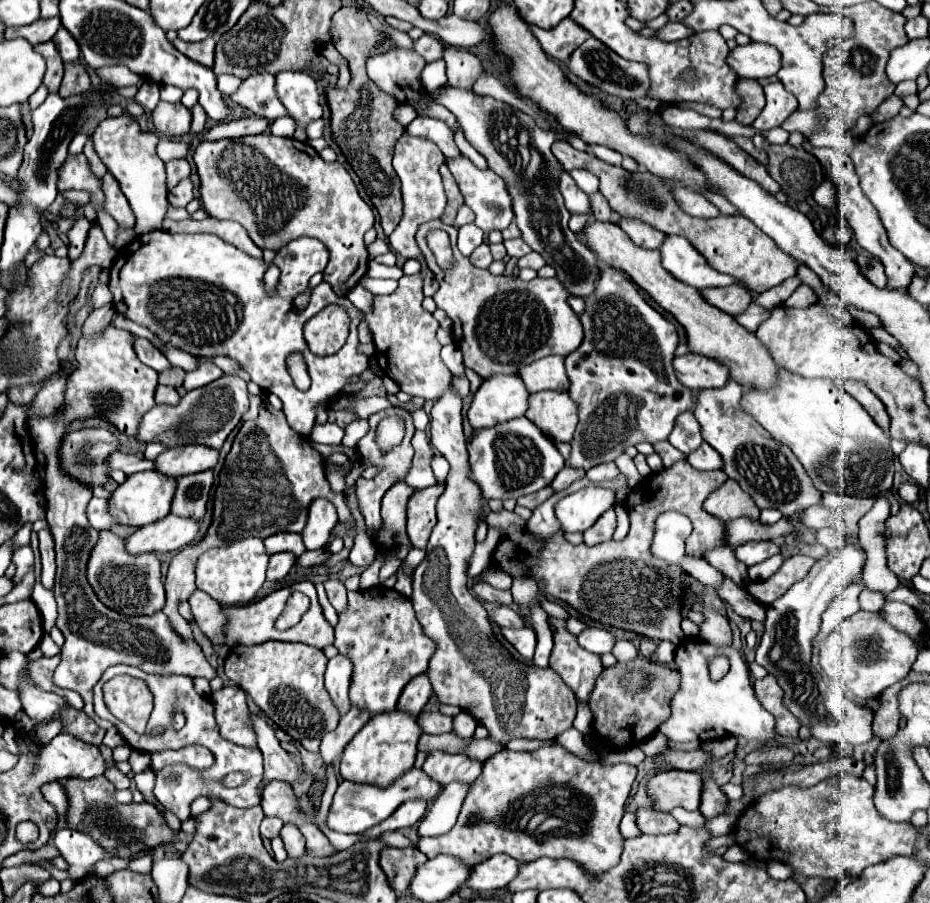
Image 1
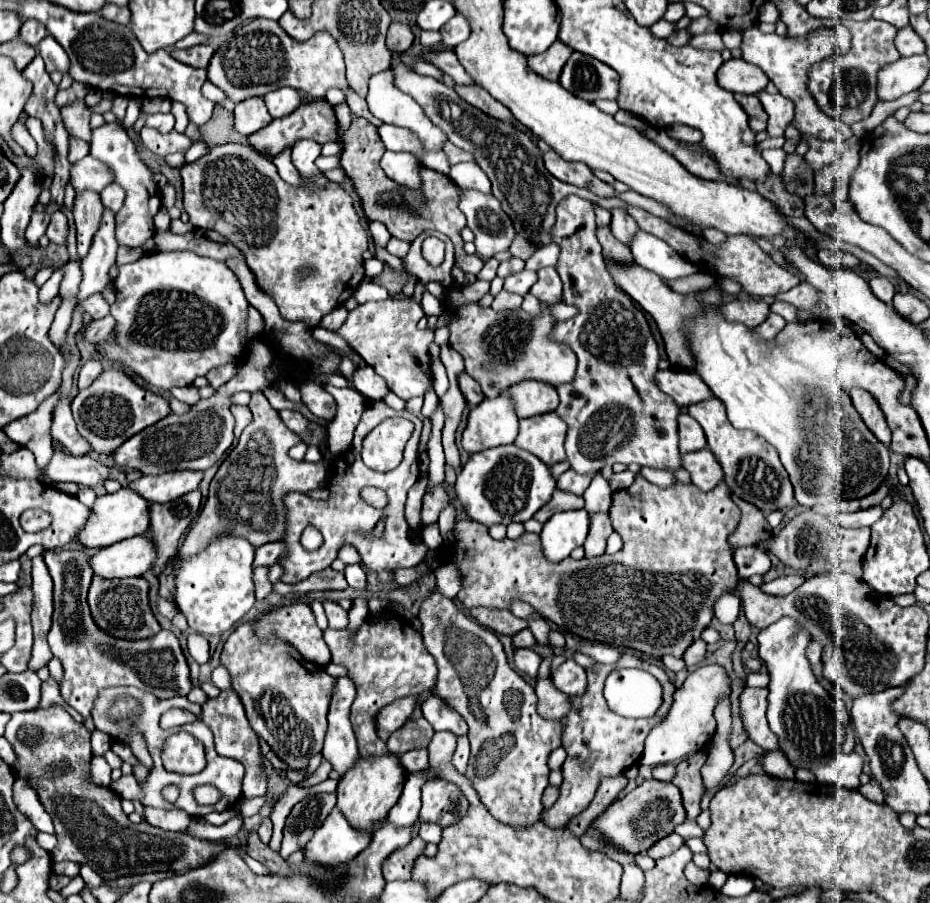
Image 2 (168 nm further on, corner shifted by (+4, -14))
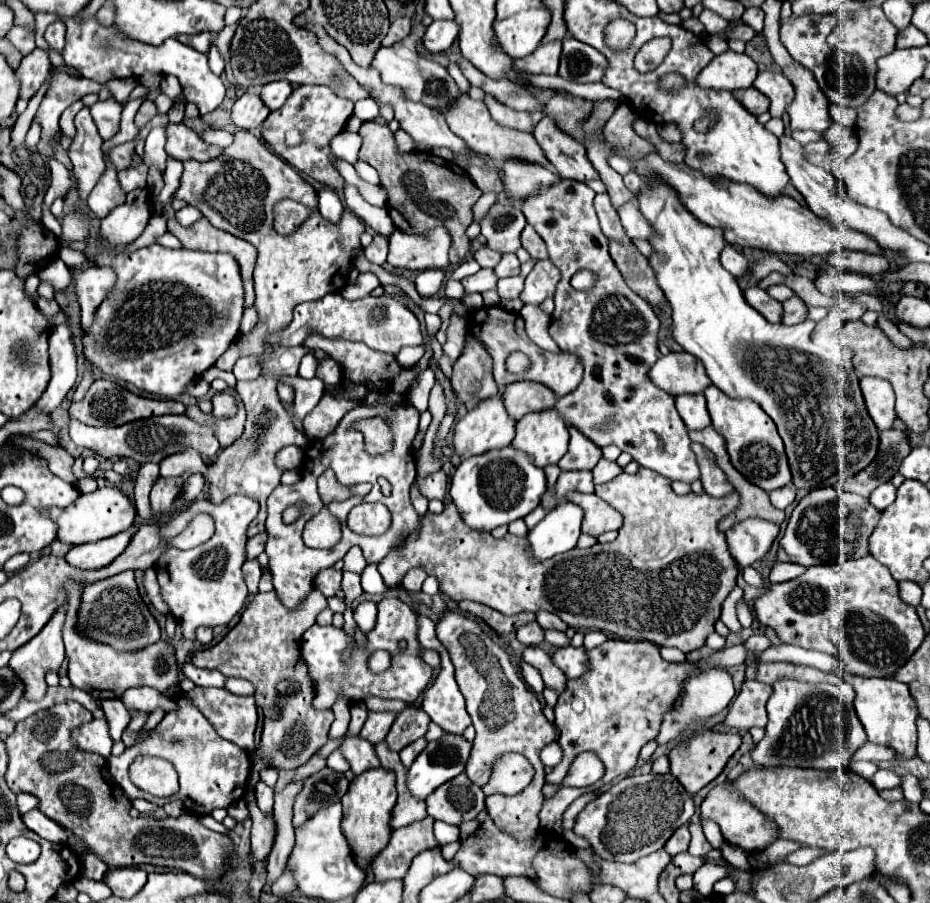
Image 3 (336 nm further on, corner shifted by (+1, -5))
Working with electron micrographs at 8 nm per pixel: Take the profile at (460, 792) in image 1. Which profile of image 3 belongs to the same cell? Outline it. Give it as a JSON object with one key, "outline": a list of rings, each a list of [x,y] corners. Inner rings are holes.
{"outline":[[[435,821],[433,829],[435,829],[435,837],[437,837],[439,845],[453,843],[453,841],[459,839],[459,829],[457,829],[457,827],[451,827],[451,825],[443,823],[443,821]]]}

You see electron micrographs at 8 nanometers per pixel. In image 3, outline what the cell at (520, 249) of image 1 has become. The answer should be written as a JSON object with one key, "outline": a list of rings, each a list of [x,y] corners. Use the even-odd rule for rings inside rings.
{"outline":[[[507,253],[503,255],[503,259],[497,263],[497,267],[493,269],[497,277],[511,277],[511,275],[517,275],[519,273],[519,259],[513,255],[513,253]]]}

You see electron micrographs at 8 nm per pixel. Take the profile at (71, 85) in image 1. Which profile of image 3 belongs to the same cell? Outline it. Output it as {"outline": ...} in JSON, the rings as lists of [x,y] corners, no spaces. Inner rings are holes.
{"outline":[[[83,107],[83,111],[75,117],[77,137],[73,139],[69,147],[69,159],[73,163],[73,177],[77,181],[77,193],[81,205],[87,205],[87,197],[101,179],[105,171],[103,161],[103,139],[97,133],[97,127],[93,123],[93,117],[89,113],[89,107]]]}

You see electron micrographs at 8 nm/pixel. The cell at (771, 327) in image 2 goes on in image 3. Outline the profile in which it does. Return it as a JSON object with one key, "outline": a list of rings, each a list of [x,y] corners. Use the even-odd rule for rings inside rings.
{"outline":[[[791,297],[783,303],[783,319],[781,319],[783,325],[801,323],[805,321],[805,317],[807,317],[807,307],[799,297]]]}

